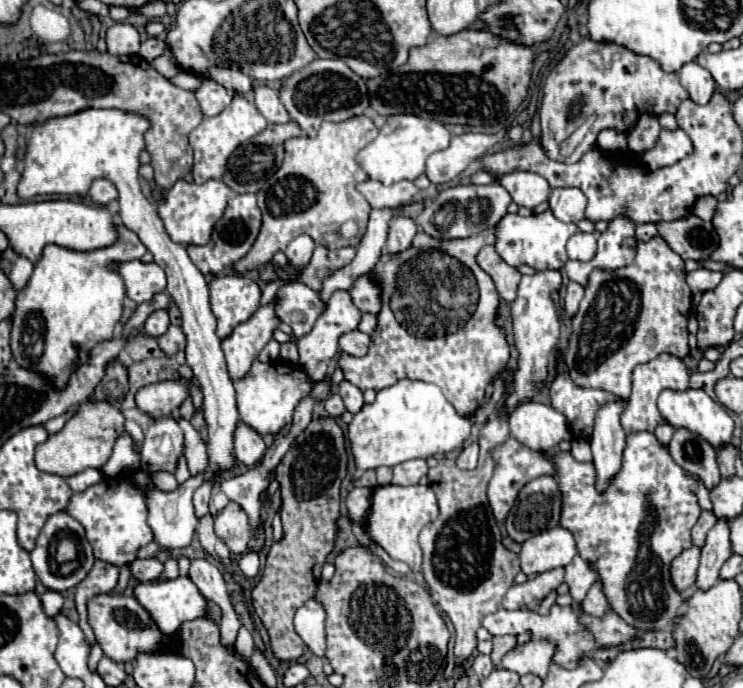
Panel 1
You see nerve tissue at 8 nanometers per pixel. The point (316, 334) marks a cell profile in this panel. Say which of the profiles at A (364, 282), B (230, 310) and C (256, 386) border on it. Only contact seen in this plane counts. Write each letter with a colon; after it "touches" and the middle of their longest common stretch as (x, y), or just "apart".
A: touches (353, 302)
B: apart
C: touches (306, 372)

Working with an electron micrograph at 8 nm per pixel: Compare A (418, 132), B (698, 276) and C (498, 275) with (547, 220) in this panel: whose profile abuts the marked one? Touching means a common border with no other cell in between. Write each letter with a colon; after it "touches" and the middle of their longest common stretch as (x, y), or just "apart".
A: apart
B: apart
C: touches (503, 258)

